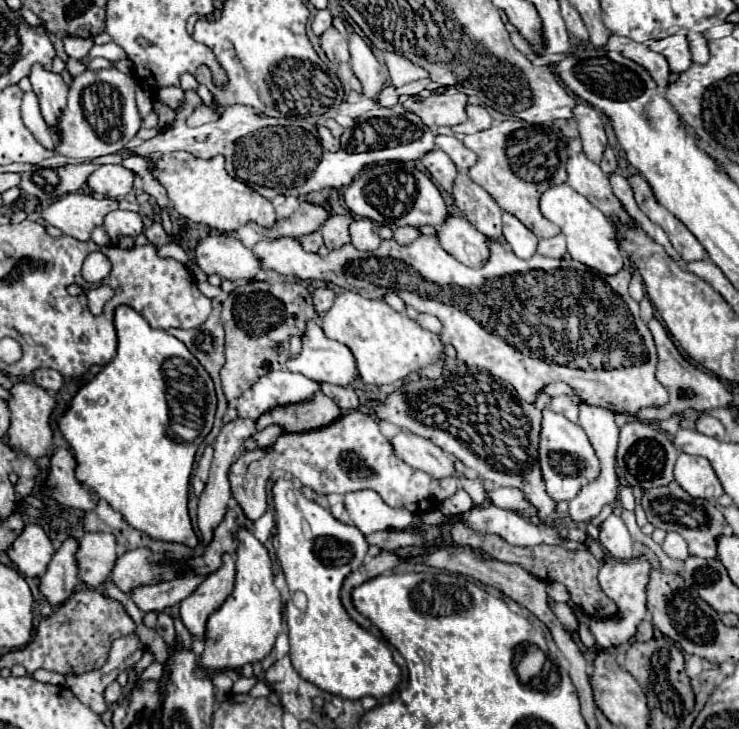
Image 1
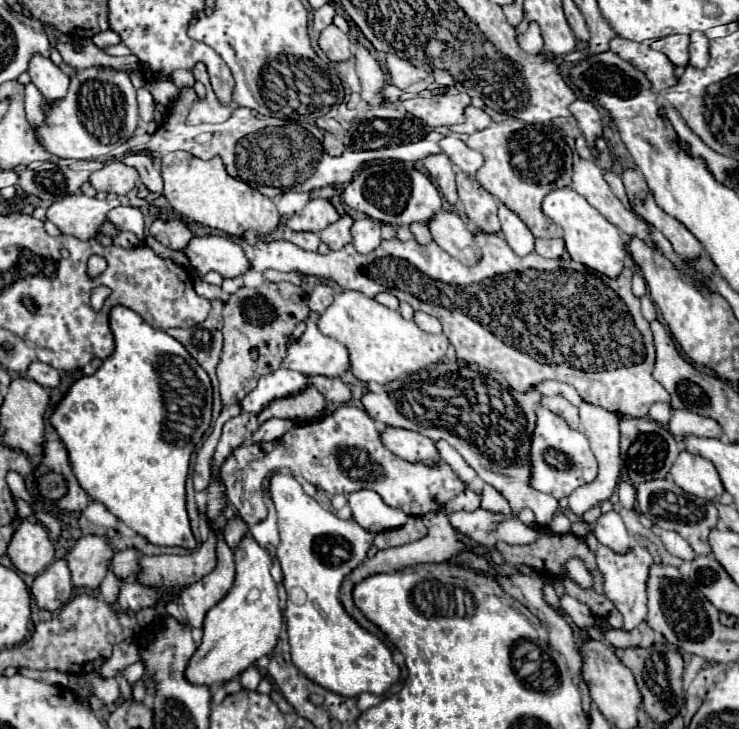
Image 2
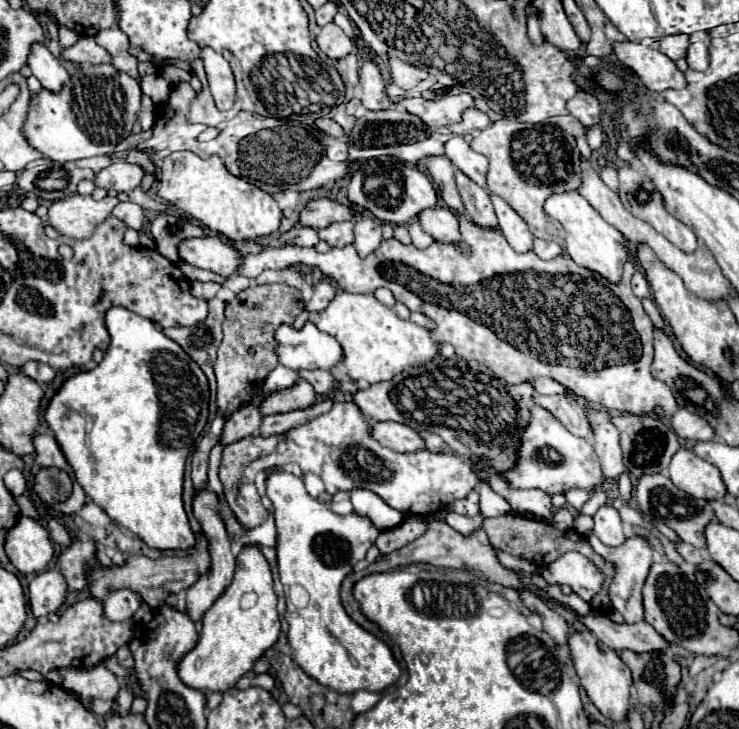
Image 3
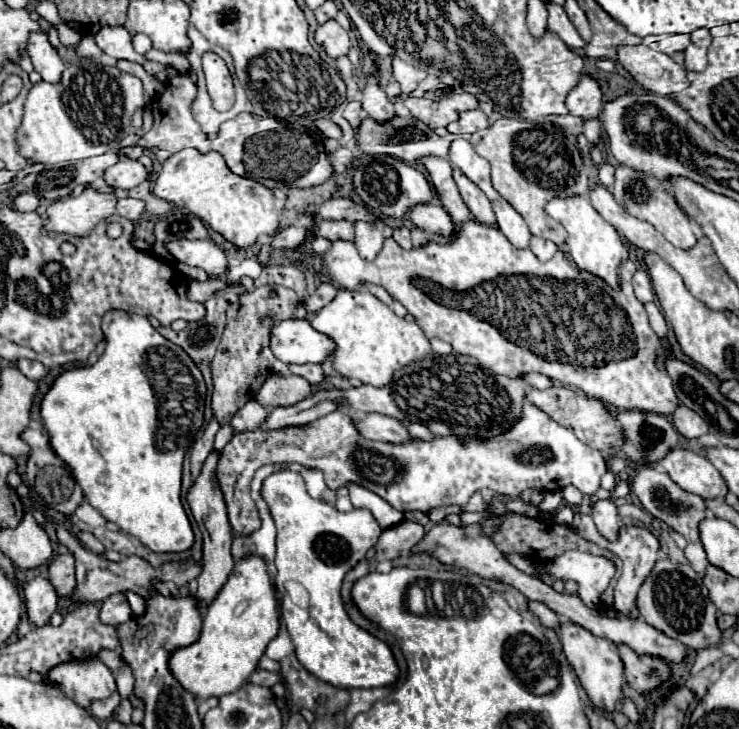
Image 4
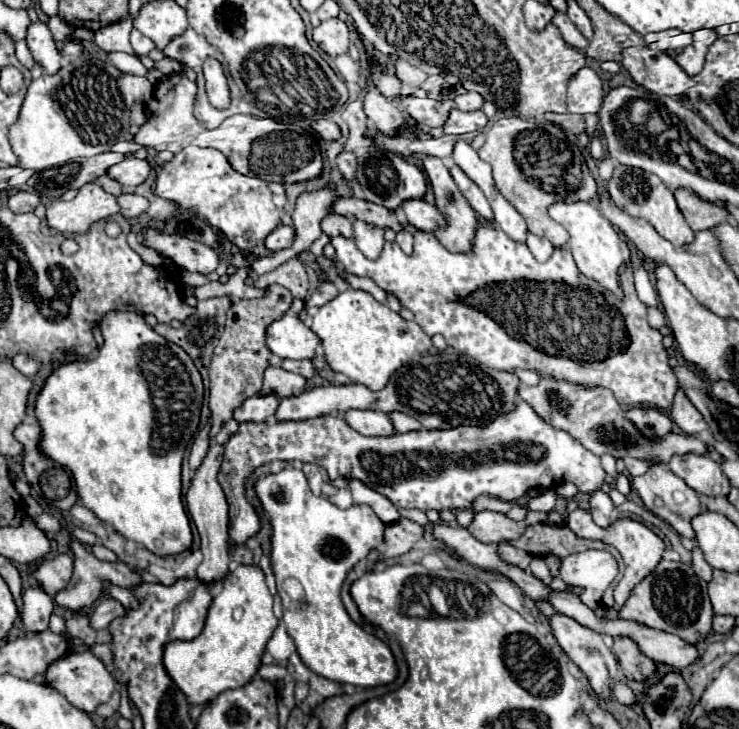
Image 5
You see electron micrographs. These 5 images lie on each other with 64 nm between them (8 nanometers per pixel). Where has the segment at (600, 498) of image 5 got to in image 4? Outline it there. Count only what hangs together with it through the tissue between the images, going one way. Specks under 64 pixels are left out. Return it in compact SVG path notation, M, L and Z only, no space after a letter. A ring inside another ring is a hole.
M600 500L594 504L592 508L592 520L598 528L598 532L608 540L608 542L616 542L618 534L620 534L620 520L618 520L618 512L612 500Z

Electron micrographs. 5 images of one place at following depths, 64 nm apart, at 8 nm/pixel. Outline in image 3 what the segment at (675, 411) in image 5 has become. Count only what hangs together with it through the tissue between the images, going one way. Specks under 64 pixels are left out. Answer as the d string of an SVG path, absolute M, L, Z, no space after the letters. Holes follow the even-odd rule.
M680 408L672 416L672 430L682 440L712 440L716 436L714 428L704 418L688 412L686 408Z

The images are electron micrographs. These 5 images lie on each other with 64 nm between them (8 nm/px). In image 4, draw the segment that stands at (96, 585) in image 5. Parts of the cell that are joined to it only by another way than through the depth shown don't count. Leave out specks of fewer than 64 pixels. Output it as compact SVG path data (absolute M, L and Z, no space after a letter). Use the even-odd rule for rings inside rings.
M64 526L56 528L56 536L58 536L58 542L64 544L76 556L76 580L78 580L78 586L76 586L76 592L72 594L72 598L82 600L82 602L104 602L108 596L112 596L116 592L126 592L126 590L136 592L136 594L140 594L142 598L148 600L148 598L152 598L152 594L156 590L152 580L174 582L176 586L186 586L202 572L200 562L190 562L188 568L182 568L184 562L164 562L162 566L154 568L150 562L146 562L140 556L128 556L122 562L110 562L110 560L104 560L104 558L92 554L90 550L86 550L76 540L76 536L72 536Z

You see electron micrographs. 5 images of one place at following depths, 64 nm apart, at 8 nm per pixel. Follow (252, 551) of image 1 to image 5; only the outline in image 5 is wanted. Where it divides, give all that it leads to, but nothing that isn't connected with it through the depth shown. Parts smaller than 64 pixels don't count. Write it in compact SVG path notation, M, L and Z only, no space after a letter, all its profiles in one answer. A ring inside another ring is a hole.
M240 564L224 578L220 592L212 598L202 634L188 642L176 640L168 644L168 648L164 650L164 668L168 676L174 678L178 688L188 696L190 704L206 704L208 700L214 700L218 694L226 690L242 688L246 682L254 678L256 670L260 668L260 658L266 650L266 642L270 640L270 636L278 626L278 618L274 616L272 602L274 600L266 586L266 576L262 568L254 564Z

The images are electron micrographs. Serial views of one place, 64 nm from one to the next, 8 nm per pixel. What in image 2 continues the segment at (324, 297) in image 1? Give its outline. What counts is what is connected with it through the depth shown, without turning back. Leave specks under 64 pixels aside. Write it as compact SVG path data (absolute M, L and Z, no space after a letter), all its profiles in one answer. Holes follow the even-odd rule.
M318 284L312 290L308 300L310 300L310 308L314 312L324 312L332 304L332 300L334 300L334 290L330 286L326 286L326 284Z

